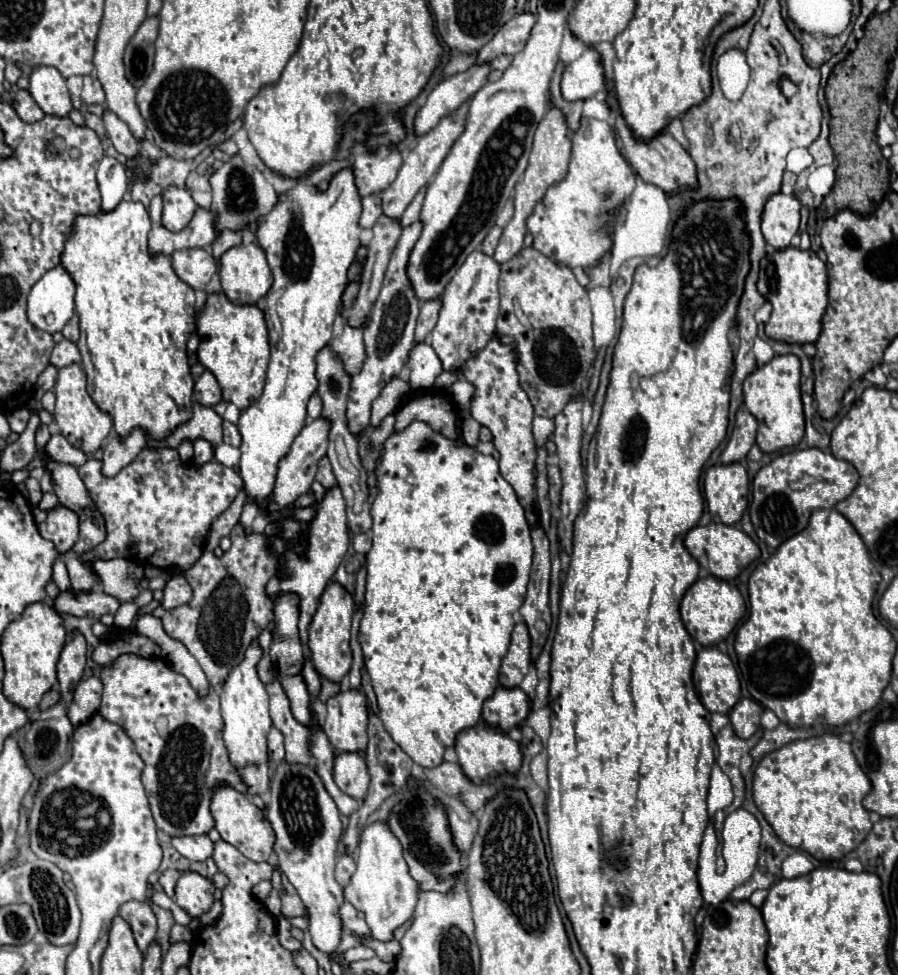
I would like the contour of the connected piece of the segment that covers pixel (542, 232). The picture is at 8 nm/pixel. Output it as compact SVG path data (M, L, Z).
M580 118L578 130L570 132L572 156L564 180L552 184L534 206L526 226L534 236L532 248L568 268L594 268L612 248L612 236L622 216L622 206L636 186L636 174L618 152L610 124L594 118Z

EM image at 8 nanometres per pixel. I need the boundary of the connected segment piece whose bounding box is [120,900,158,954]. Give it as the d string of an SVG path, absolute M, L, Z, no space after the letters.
M130 900L120 908L120 916L124 916L124 920L130 924L138 948L142 950L142 954L146 954L150 944L156 940L156 930L158 930L156 916L150 904Z

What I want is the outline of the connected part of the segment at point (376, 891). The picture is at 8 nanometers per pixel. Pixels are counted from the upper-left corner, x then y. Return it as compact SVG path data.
M378 820L366 826L358 846L358 866L352 882L344 888L344 898L356 910L366 914L366 922L372 930L374 940L388 942L394 938L394 930L412 918L416 908L416 894L418 882L410 876L402 844L390 830L388 822Z

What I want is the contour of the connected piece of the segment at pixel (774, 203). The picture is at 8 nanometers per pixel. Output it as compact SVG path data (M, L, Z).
M774 194L762 214L762 234L770 246L784 250L798 234L800 226L800 202L794 196Z

